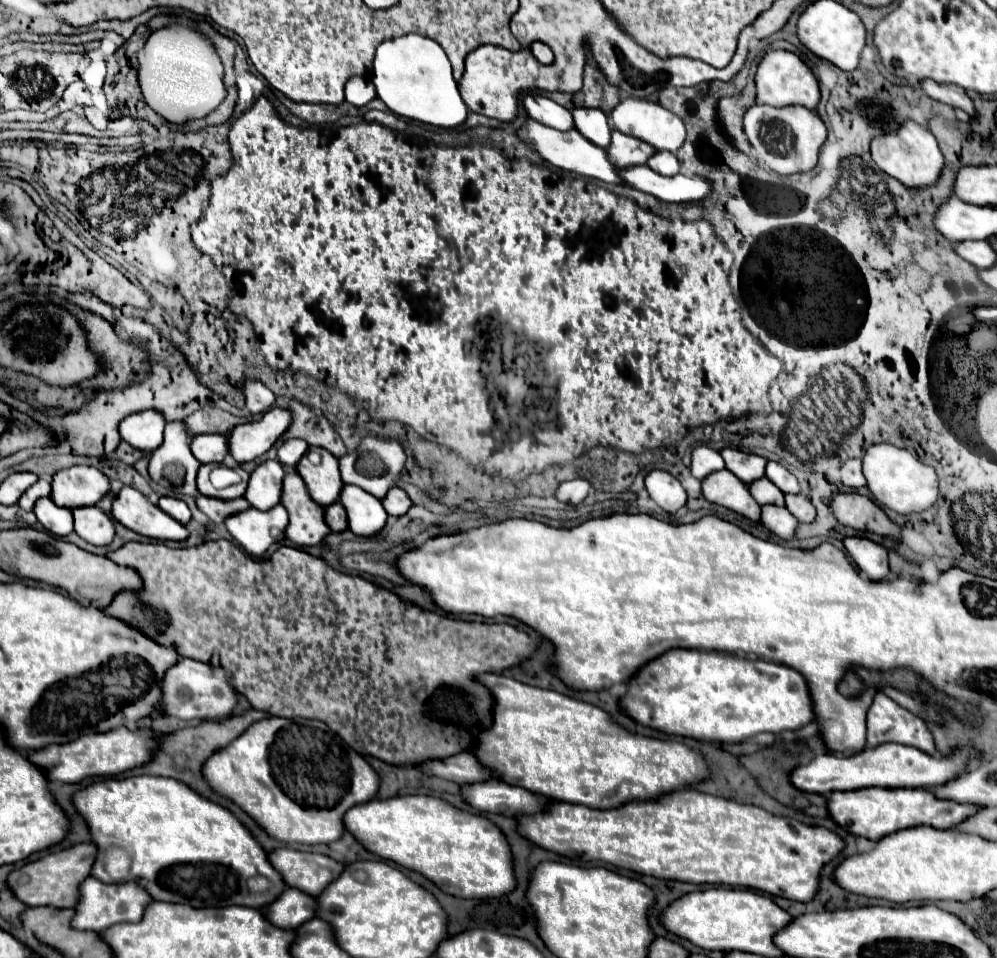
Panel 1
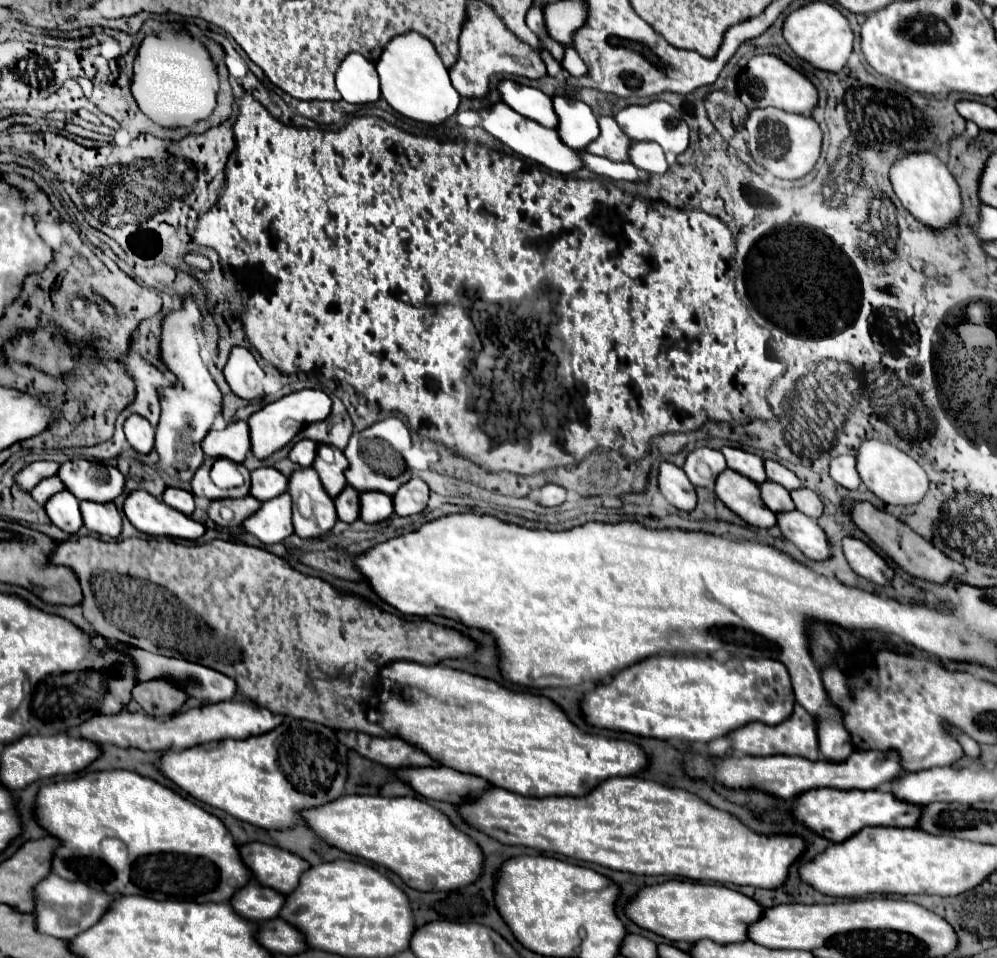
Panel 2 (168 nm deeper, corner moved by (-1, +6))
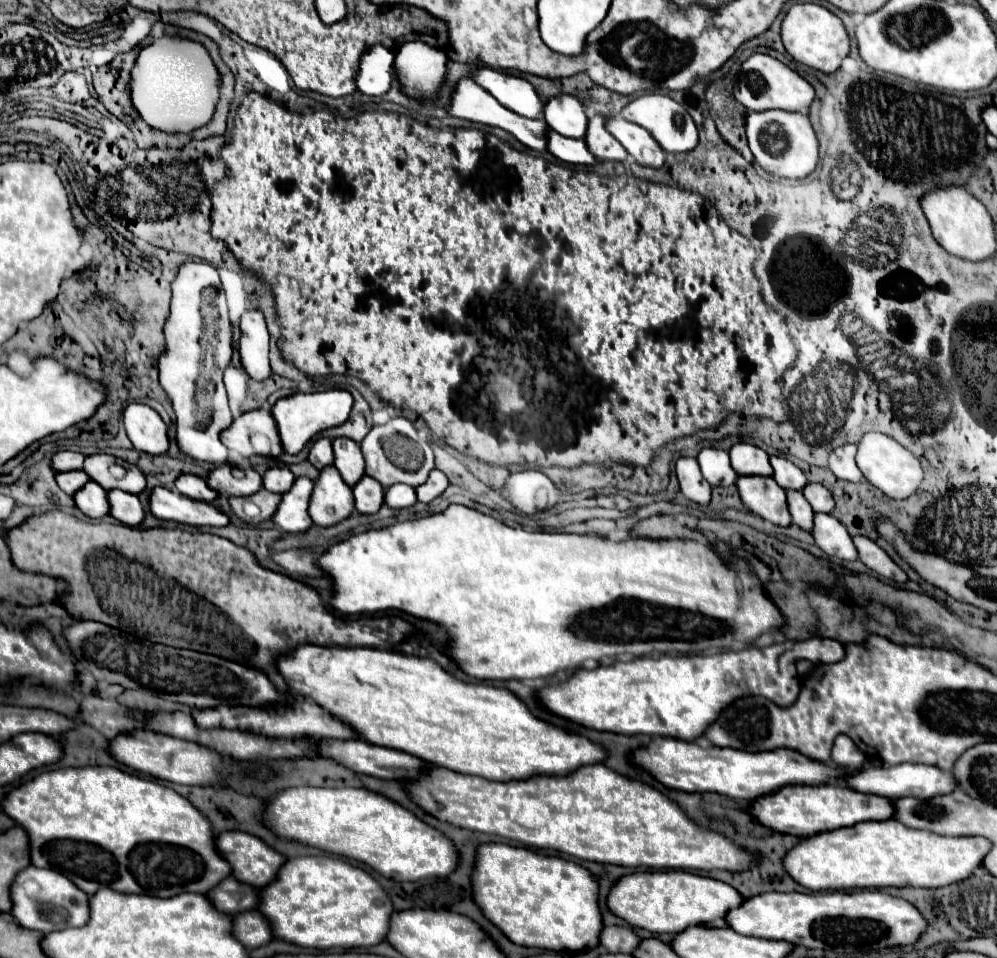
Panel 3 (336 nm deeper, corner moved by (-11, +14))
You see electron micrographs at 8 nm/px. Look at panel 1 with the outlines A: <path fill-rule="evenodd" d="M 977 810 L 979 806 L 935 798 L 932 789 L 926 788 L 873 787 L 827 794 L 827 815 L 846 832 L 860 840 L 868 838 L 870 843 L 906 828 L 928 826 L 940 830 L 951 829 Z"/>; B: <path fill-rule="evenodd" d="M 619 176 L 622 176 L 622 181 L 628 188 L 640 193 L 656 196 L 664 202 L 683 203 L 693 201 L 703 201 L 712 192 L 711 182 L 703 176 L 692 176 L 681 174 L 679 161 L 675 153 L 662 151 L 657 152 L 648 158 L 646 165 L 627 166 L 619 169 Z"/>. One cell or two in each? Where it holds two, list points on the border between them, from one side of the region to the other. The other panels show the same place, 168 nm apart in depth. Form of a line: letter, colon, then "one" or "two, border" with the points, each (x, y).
A: one
B: two, border (646, 165), (662, 175), (668, 176), (680, 173)

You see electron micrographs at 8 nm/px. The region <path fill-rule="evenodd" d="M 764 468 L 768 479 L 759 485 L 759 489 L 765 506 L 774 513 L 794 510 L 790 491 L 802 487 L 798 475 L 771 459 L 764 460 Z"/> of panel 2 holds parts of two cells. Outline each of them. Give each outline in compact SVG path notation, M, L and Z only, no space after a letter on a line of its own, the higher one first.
M766 459L764 460L764 468L768 480L773 480L777 484L781 484L781 487L786 488L788 491L802 487L802 481L800 481L798 475L789 470L789 468L786 468L784 464Z
M765 480L759 485L763 503L769 510L776 512L791 511L795 509L795 504L790 496L790 491L781 487L781 484L773 480Z

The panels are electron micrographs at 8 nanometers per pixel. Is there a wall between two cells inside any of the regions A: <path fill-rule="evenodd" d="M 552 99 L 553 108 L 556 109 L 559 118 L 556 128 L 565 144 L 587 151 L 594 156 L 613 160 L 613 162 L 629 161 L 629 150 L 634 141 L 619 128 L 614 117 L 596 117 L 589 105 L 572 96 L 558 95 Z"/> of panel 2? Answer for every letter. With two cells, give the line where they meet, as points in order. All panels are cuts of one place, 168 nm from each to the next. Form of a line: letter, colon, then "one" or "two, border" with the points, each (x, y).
A: two, border (598, 117), (599, 132), (597, 137), (582, 149)

